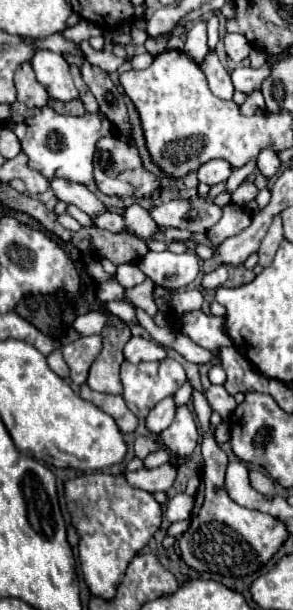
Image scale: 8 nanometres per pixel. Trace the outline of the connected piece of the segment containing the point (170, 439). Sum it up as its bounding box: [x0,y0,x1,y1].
[161,405,197,457]

